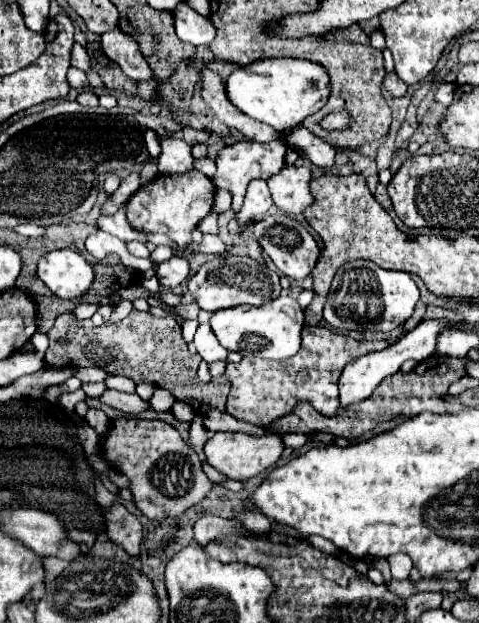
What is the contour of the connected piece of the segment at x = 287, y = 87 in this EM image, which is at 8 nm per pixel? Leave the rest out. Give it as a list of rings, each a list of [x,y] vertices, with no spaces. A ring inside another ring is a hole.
[[[263,57],[245,67],[235,67],[225,83],[227,99],[245,115],[265,121],[277,131],[297,127],[305,117],[317,113],[329,97],[329,75],[325,67],[305,59]]]

